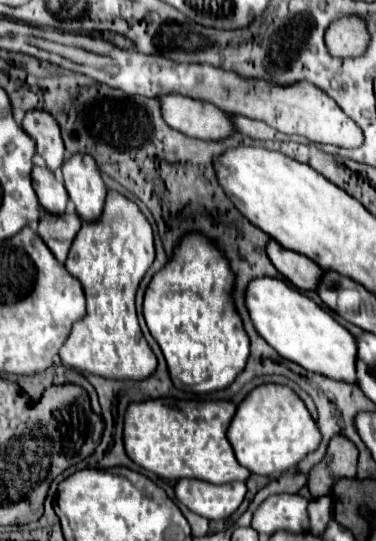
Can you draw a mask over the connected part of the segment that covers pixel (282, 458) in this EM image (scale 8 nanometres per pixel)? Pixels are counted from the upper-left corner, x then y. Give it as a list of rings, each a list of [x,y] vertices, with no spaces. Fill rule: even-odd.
[[[266,384],[254,388],[238,406],[236,416],[228,428],[228,440],[234,448],[236,460],[240,460],[244,468],[248,468],[252,474],[270,476],[300,464],[300,460],[320,446],[322,436],[308,408],[290,388]]]

